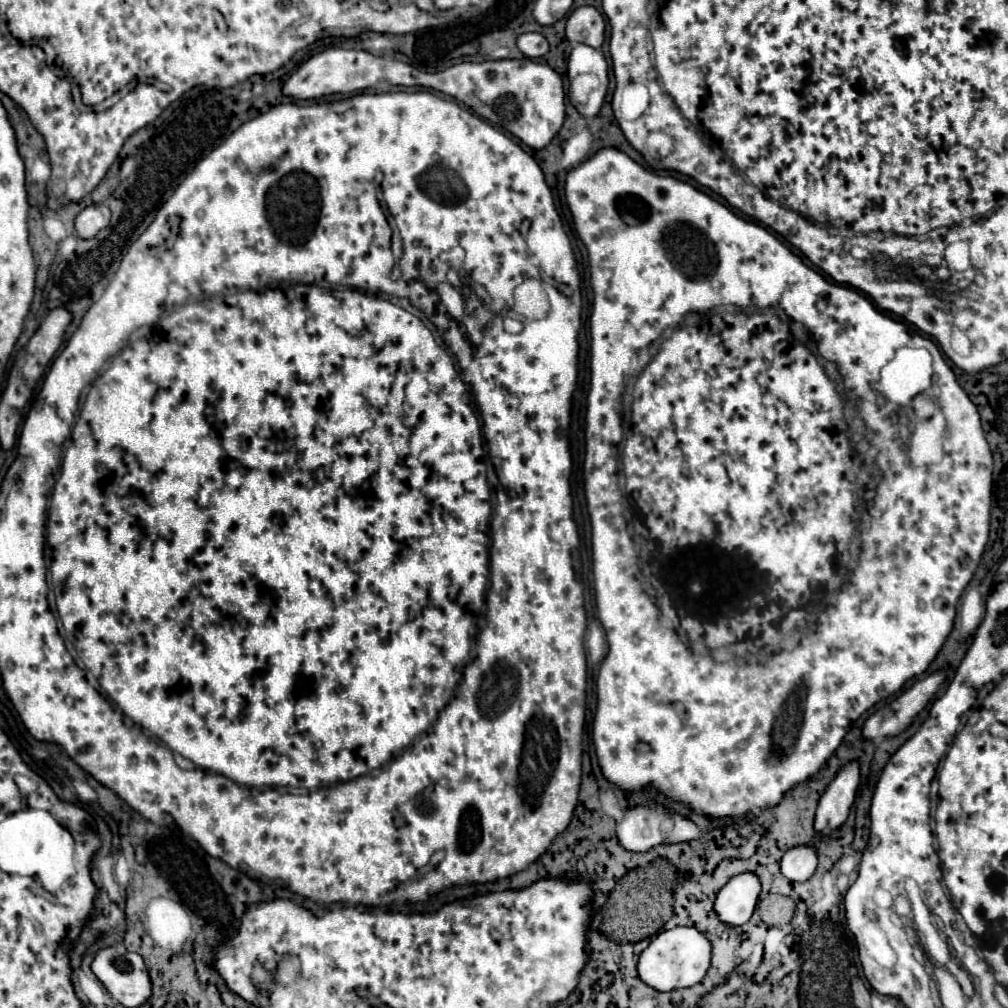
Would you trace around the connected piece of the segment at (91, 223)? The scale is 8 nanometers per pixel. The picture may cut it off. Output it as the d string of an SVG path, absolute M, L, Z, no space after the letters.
M89 205L85 207L77 219L75 219L75 229L77 235L83 239L95 237L103 227L107 227L111 221L111 209L107 205Z

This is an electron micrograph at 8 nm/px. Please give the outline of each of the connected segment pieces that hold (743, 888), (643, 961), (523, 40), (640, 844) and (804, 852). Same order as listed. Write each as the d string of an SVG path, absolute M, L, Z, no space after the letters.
M739 873L717 893L715 911L727 925L743 925L751 919L761 893L761 881L755 873Z
M673 927L669 931L657 933L651 939L649 947L639 957L637 971L639 977L657 991L691 987L705 977L711 965L711 955L713 955L713 947L703 931L699 931L697 927Z
M523 33L523 35L519 35L517 47L529 59L543 57L549 51L549 43L541 33Z
M637 805L623 813L621 821L617 823L617 837L619 837L619 843L629 851L647 851L661 843L679 843L679 841L699 839L701 833L697 825L681 813L667 811L665 807L659 807L659 805Z
M813 845L791 847L781 859L781 873L791 881L807 881L817 869L817 851Z

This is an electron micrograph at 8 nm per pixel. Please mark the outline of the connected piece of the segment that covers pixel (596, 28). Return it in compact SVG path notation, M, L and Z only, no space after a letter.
M579 7L567 19L567 39L599 49L605 39L605 21L595 7Z

